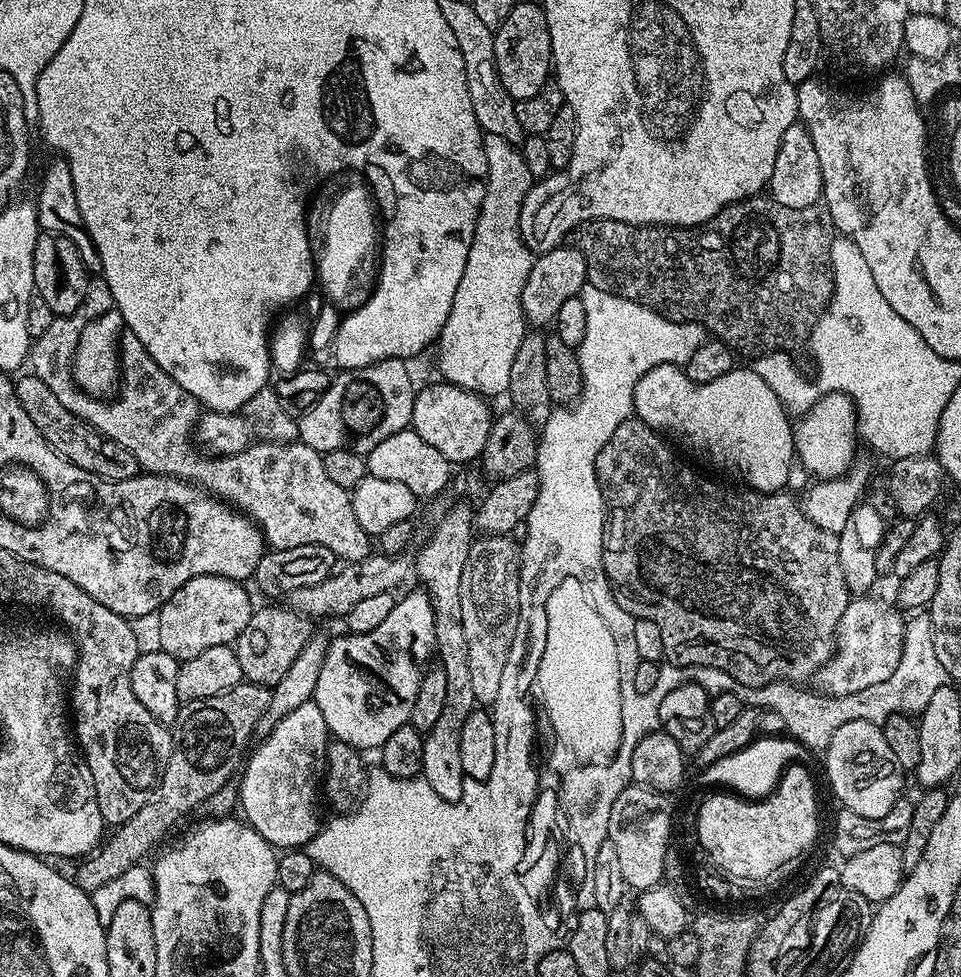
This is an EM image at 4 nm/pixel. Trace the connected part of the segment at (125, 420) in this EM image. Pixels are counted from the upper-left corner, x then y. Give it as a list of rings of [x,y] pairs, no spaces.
[[[35,337],[30,349],[30,364],[36,367],[33,368],[34,375],[50,386],[54,398],[58,398],[58,402],[62,402],[70,414],[85,420],[103,436],[109,436],[114,442],[126,446],[145,473],[186,480],[231,504],[259,523],[269,545],[326,546],[326,550],[333,552],[340,562],[361,560],[373,551],[374,544],[368,532],[362,530],[362,526],[358,526],[358,518],[354,518],[349,489],[330,482],[323,455],[310,446],[299,442],[256,442],[251,448],[233,456],[201,454],[194,443],[194,433],[202,406],[192,396],[180,396],[180,392],[176,392],[178,382],[174,382],[174,378],[170,378],[162,366],[148,361],[148,388],[124,392],[124,400],[120,400],[120,404],[104,408],[104,404],[88,400],[88,396],[72,392],[68,366],[64,366],[66,358],[60,356],[60,364],[54,364],[50,362],[54,358],[44,350],[43,338]]]

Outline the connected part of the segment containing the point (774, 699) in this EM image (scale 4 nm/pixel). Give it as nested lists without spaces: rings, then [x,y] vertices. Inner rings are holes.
[[[914,660],[898,662],[898,670],[894,670],[886,682],[878,682],[878,686],[866,686],[866,690],[858,690],[858,694],[812,700],[810,693],[799,692],[796,688],[799,687],[792,682],[777,682],[755,689],[751,696],[757,709],[782,714],[784,732],[812,754],[825,752],[830,746],[832,732],[838,730],[838,726],[846,726],[846,722],[865,720],[883,725],[884,720],[891,716],[915,717],[926,706],[925,700],[920,700],[920,696],[914,694]]]

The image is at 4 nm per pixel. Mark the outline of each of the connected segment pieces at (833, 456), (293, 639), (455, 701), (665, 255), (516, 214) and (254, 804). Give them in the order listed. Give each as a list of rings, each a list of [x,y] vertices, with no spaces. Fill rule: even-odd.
[[[841,392],[821,395],[812,409],[803,413],[795,421],[794,439],[799,467],[801,464],[806,471],[813,472],[816,475],[814,477],[821,481],[845,475],[858,456],[856,451],[858,421],[856,406],[852,399],[849,396],[843,396]]]
[[[257,607],[252,613],[246,630],[242,630],[236,639],[235,650],[238,654],[238,663],[242,666],[244,680],[250,684],[271,686],[277,684],[290,670],[294,658],[302,651],[302,646],[314,635],[313,621],[307,616],[298,614],[294,609]]]
[[[456,504],[436,524],[428,541],[420,548],[414,560],[414,576],[421,580],[423,591],[432,599],[434,610],[434,632],[436,634],[435,655],[438,666],[446,670],[446,703],[438,722],[423,733],[422,779],[442,798],[451,804],[462,798],[465,775],[462,770],[461,739],[462,725],[477,707],[474,689],[470,682],[470,665],[466,651],[466,634],[462,630],[462,566],[470,555],[474,539],[474,512],[469,504]]]
[[[764,194],[749,196],[747,200],[740,200],[730,204],[719,212],[713,220],[707,220],[694,228],[669,228],[658,224],[627,224],[617,220],[587,220],[576,225],[570,237],[571,247],[577,248],[586,258],[586,274],[588,283],[598,286],[598,290],[606,290],[615,296],[626,298],[630,302],[638,302],[660,316],[677,322],[698,323],[704,327],[715,339],[722,341],[732,349],[733,353],[740,352],[747,358],[755,358],[770,352],[795,353],[799,344],[807,345],[812,335],[812,328],[818,318],[828,309],[832,300],[832,279],[834,278],[834,244],[838,242],[839,230],[830,218],[827,207],[815,204],[806,206],[802,210],[794,210],[791,206],[782,206],[776,200]]]
[[[495,134],[485,135],[484,149],[486,150],[486,166],[488,167],[486,190],[482,198],[478,222],[474,226],[474,238],[470,242],[470,254],[466,258],[466,270],[462,270],[462,282],[458,282],[458,290],[454,293],[454,306],[450,306],[450,318],[446,318],[444,328],[440,332],[438,347],[440,347],[440,372],[444,375],[441,377],[447,383],[457,384],[458,387],[465,388],[468,392],[479,392],[485,397],[493,398],[492,396],[503,397],[507,393],[510,386],[510,370],[513,366],[513,359],[517,356],[518,346],[521,345],[526,333],[526,321],[524,311],[522,310],[522,286],[526,286],[526,278],[530,278],[534,253],[524,245],[520,237],[520,211],[522,210],[522,202],[526,198],[526,194],[532,188],[534,177],[530,170],[527,169],[521,149],[517,145],[508,142],[506,138],[500,138]]]
[[[315,699],[307,700],[298,710],[286,714],[259,743],[255,745],[256,753],[254,748],[247,757],[244,777],[242,772],[238,780],[238,804],[241,809],[244,807],[243,819],[274,849],[303,849],[322,827],[322,777],[330,743],[326,718],[322,718]]]

